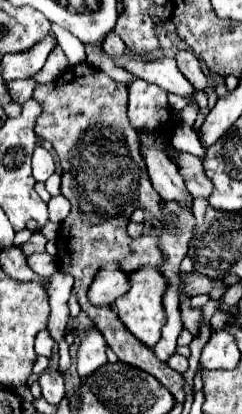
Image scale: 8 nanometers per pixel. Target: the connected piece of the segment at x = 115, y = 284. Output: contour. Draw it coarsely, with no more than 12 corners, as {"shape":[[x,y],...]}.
{"shape":[[104,265],[94,277],[88,299],[112,305],[128,291],[128,273]]}

